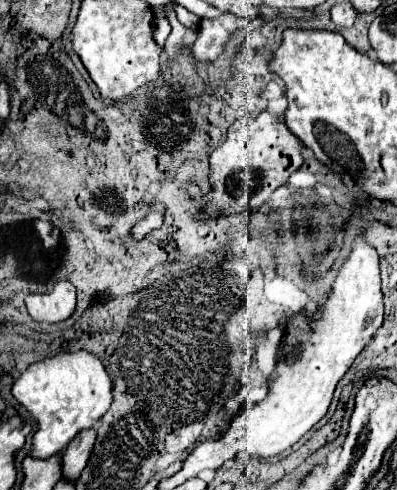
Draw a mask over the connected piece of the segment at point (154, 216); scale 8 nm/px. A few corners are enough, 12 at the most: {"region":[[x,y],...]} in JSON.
{"region":[[165,206],[151,210],[129,230],[133,240],[143,240],[163,224]]}

